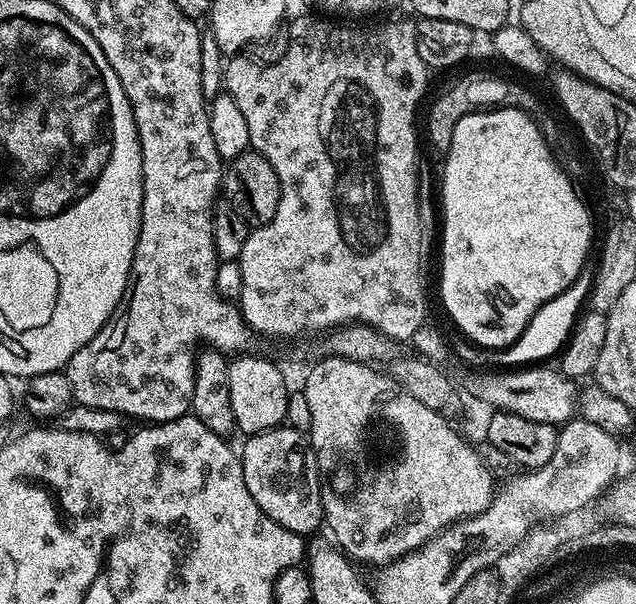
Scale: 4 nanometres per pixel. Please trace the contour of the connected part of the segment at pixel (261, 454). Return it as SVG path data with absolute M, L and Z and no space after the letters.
M282 425L248 436L244 442L245 448L239 451L243 477L259 509L271 521L283 525L283 529L291 529L302 537L312 536L316 532L313 530L322 526L324 505L321 503L323 483L308 438L294 427Z

